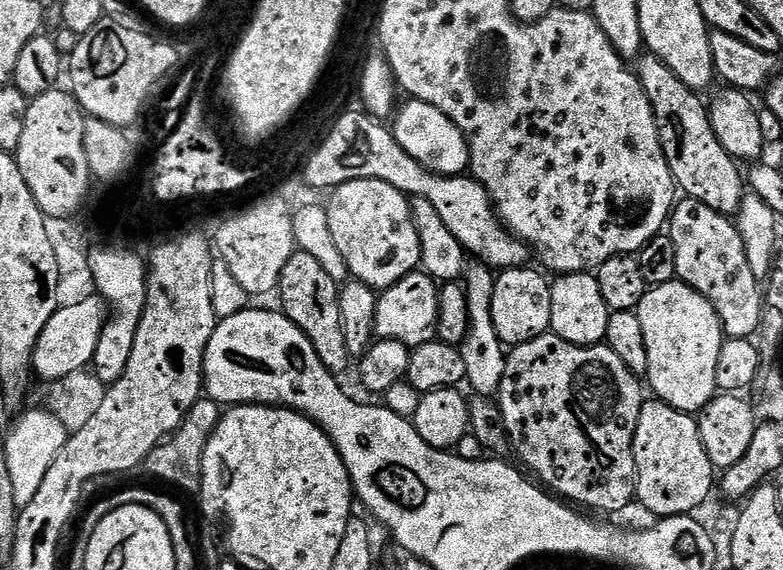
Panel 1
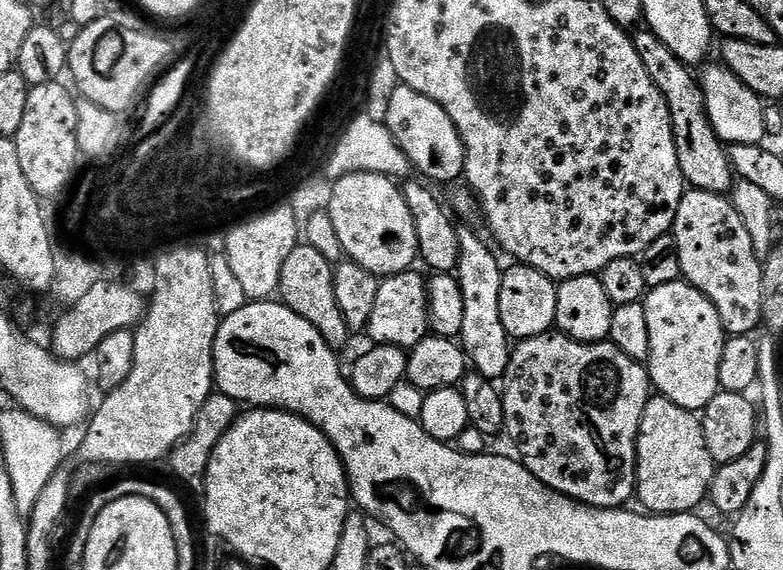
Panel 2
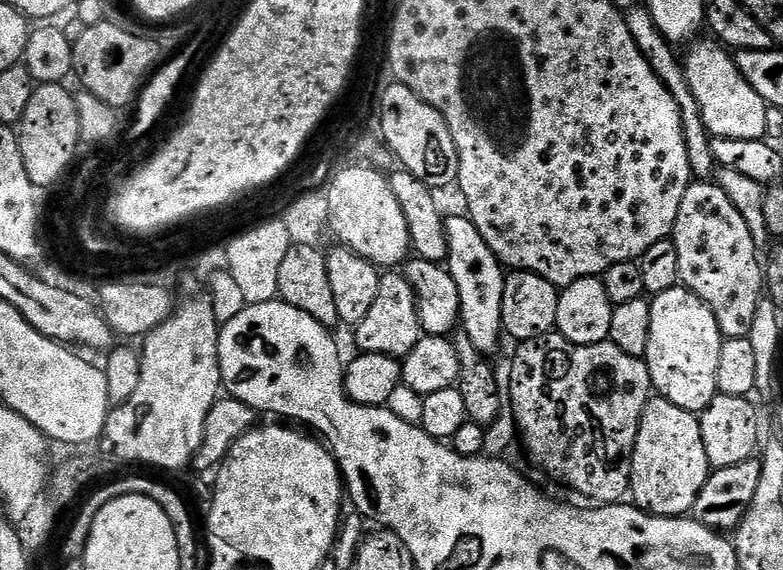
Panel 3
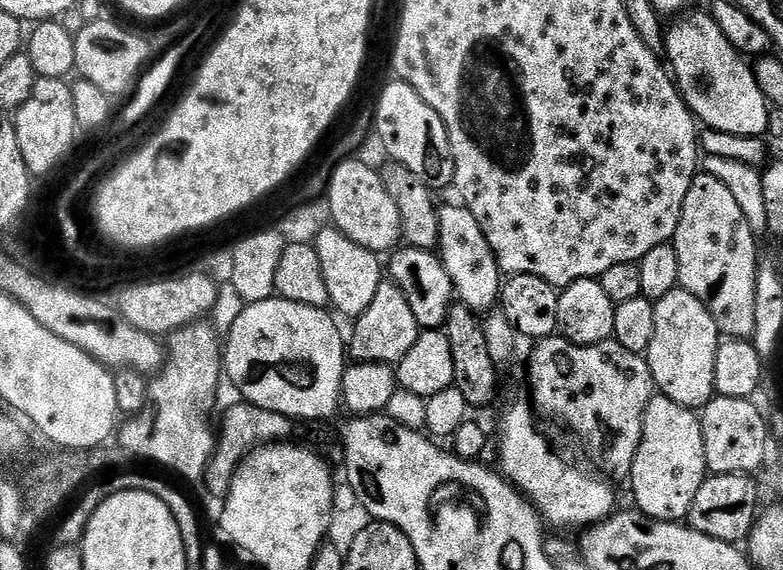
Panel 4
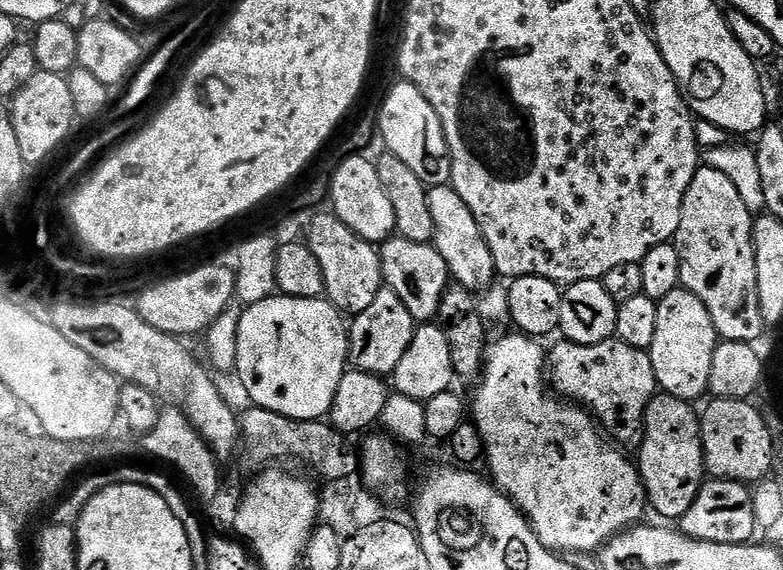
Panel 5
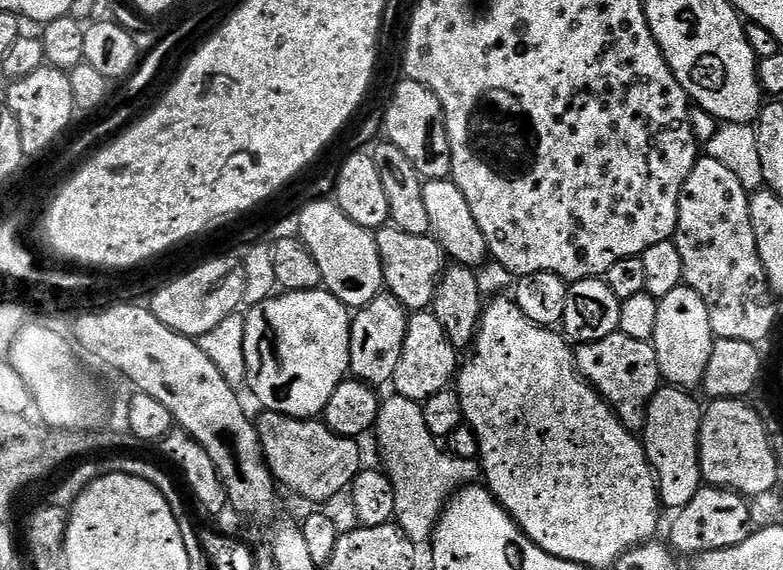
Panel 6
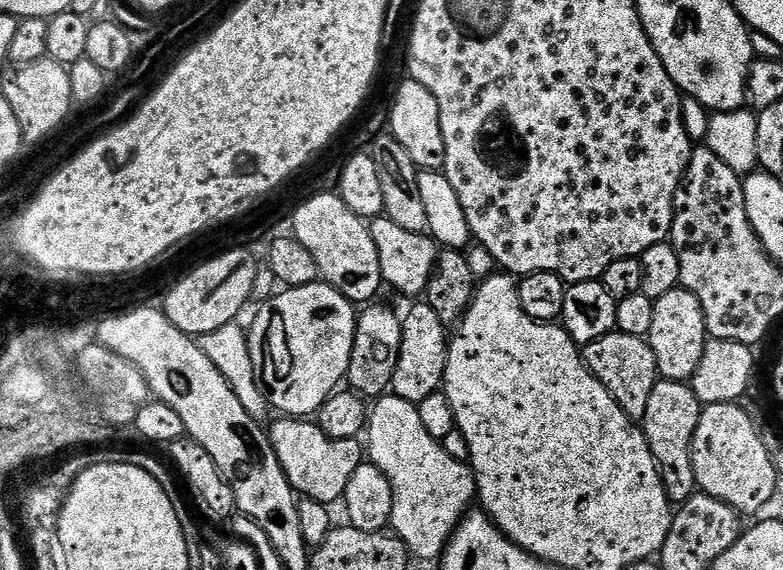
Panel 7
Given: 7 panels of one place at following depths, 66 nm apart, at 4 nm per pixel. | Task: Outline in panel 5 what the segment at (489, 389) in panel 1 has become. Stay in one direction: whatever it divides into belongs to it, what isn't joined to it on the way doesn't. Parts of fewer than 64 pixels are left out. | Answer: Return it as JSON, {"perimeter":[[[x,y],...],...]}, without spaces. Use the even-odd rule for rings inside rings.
{"perimeter":[[[450,186],[429,188],[428,201],[430,215],[434,218],[434,238],[438,254],[446,258],[449,277],[455,283],[466,287],[475,294],[484,292],[497,279],[494,266],[494,254],[490,254],[490,246],[486,246],[486,238],[482,238],[482,230],[478,230],[478,222],[474,222],[474,214],[470,214],[470,206],[458,198],[458,194]]]}

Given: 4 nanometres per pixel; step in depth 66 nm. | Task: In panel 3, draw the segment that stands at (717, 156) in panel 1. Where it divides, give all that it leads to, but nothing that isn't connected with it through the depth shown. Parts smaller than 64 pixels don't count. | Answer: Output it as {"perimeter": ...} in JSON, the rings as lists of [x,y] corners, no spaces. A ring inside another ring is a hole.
{"perimeter":[[[637,6],[627,9],[623,13],[623,18],[626,22],[626,30],[630,30],[630,38],[634,38],[634,46],[638,46],[638,50],[642,50],[646,62],[650,62],[650,70],[654,70],[654,74],[658,74],[658,78],[666,86],[666,90],[670,90],[674,102],[678,102],[680,113],[682,114],[684,137],[686,138],[686,158],[690,158],[690,170],[693,177],[711,177],[718,168],[712,153],[713,137],[704,124],[698,102],[686,82],[686,74],[684,73],[681,57],[679,55],[676,57],[677,49],[665,38],[662,30],[658,30],[658,26],[654,26],[654,18],[650,18],[650,10],[648,8]]]}

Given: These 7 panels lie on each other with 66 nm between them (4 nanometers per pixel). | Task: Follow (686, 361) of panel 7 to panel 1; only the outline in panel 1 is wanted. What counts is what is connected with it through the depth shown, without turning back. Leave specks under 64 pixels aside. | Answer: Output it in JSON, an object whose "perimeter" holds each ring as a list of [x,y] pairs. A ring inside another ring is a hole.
{"perimeter":[[[679,280],[669,284],[657,284],[649,287],[644,293],[642,302],[634,309],[638,322],[642,322],[642,332],[646,338],[646,358],[648,375],[646,384],[653,388],[655,399],[689,414],[699,413],[717,395],[716,379],[718,378],[718,356],[722,354],[725,342],[724,327],[710,302],[702,298],[689,286]]]}

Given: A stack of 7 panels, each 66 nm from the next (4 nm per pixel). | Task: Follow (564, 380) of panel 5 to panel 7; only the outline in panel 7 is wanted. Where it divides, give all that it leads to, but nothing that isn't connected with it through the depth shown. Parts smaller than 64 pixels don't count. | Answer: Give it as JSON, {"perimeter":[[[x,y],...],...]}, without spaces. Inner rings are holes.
{"perimeter":[[[613,330],[602,338],[583,345],[582,355],[588,369],[598,378],[598,382],[602,382],[606,390],[610,390],[625,414],[631,420],[643,421],[646,406],[650,402],[650,390],[654,390],[658,379],[654,350],[647,339]]]}

